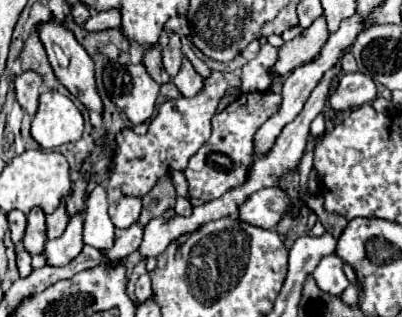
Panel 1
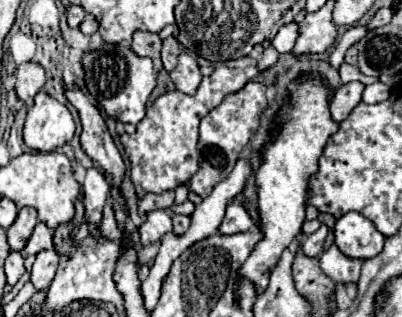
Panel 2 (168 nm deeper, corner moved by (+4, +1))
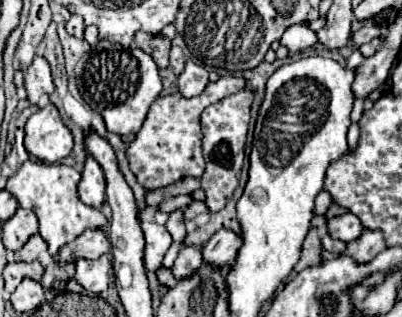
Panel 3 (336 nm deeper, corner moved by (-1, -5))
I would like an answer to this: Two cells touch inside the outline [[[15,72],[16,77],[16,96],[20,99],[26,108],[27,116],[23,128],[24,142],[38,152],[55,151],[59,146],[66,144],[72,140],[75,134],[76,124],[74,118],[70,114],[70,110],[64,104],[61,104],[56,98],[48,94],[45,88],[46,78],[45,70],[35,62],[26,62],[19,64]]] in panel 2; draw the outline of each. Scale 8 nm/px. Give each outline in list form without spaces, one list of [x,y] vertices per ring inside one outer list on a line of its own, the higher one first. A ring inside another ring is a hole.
[[[35,62],[19,64],[15,72],[16,77],[16,96],[20,99],[27,109],[34,105],[34,97],[37,92],[45,87],[45,70]]]
[[[42,87],[34,97],[34,105],[28,109],[26,122],[23,128],[24,142],[38,152],[51,152],[55,151],[59,146],[66,144],[72,140],[75,134],[76,124],[74,118],[70,114],[70,110],[61,104],[56,98],[50,96],[45,87]]]

